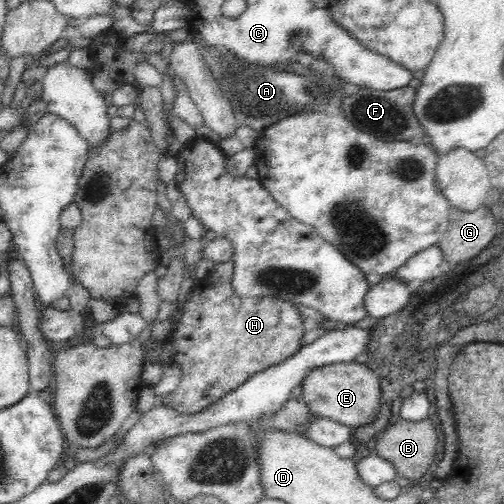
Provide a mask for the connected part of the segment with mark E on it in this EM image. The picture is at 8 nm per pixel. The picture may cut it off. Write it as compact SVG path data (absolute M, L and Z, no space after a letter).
M340 362L310 370L300 384L302 399L308 410L344 426L358 427L374 420L380 406L379 378L372 367L364 363Z

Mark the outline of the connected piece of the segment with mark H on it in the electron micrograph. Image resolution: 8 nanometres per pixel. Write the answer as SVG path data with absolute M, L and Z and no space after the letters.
M232 261L216 263L203 279L196 280L193 294L185 304L186 310L182 314L182 320L173 332L172 339L176 352L172 361L179 364L182 376L178 388L163 397L161 404L173 408L180 414L196 414L208 408L218 398L226 396L228 392L246 382L253 374L262 372L268 366L278 364L298 352L302 346L300 340L309 328L308 322L301 316L294 303L270 296L240 299L231 292L232 272L234 272Z

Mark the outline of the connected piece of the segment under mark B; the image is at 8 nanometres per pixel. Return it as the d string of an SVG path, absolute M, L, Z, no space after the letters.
M396 417L371 442L370 447L373 454L394 465L395 475L414 480L422 477L428 466L433 463L438 442L438 432L429 419L412 422Z

